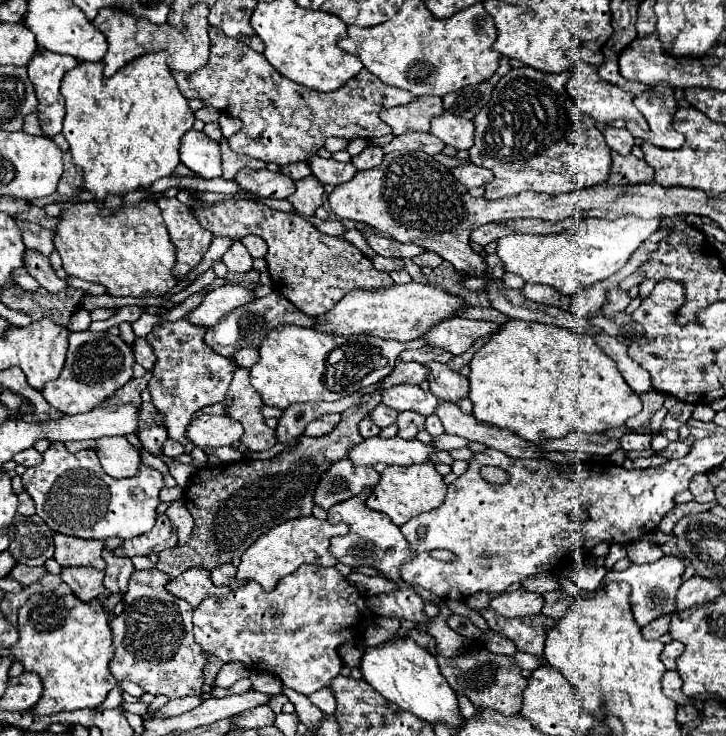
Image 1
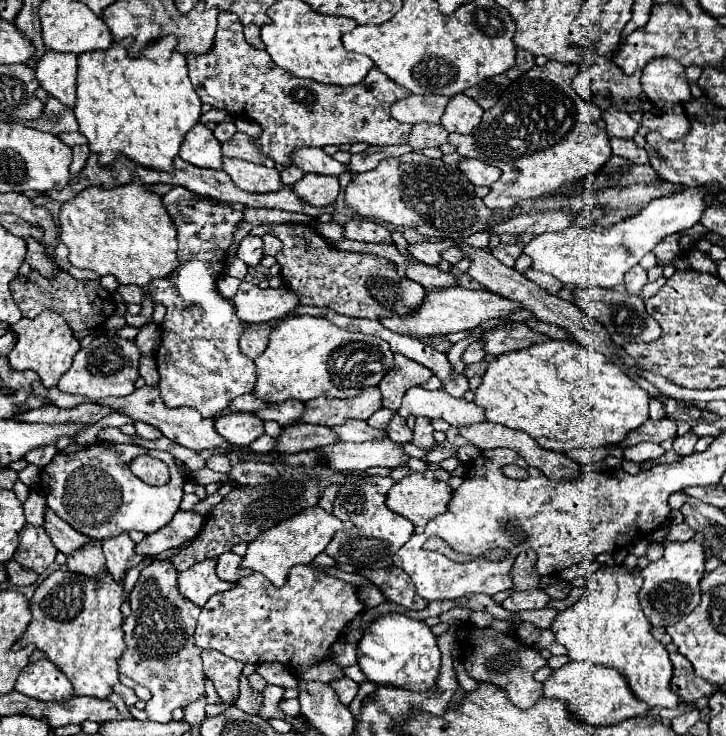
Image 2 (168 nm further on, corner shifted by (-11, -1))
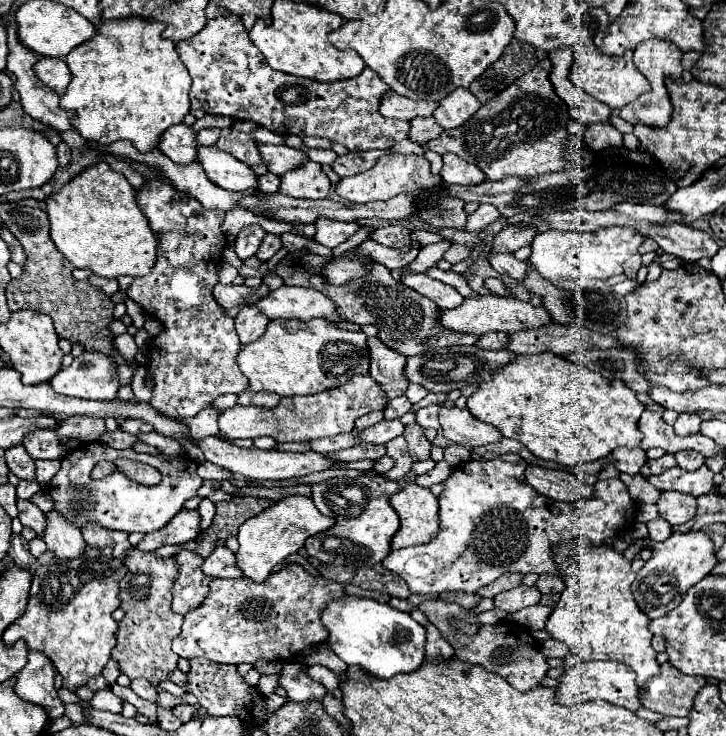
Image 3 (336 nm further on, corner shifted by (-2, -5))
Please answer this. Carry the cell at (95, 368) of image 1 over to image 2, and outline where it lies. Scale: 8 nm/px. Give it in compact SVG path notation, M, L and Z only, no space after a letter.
M98 335L86 349L80 349L74 355L72 367L60 377L58 389L62 393L72 393L72 395L82 395L92 401L96 399L106 399L106 397L124 397L132 393L136 387L136 379L140 377L138 365L140 365L140 351L134 345L134 341L122 339L118 335Z

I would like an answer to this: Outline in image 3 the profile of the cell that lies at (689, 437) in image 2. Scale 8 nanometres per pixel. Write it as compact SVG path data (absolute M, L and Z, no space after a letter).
M683 413L683 415L677 417L677 421L675 421L673 427L675 427L675 433L679 433L679 437L687 437L687 435L699 431L701 421L703 419L697 413Z

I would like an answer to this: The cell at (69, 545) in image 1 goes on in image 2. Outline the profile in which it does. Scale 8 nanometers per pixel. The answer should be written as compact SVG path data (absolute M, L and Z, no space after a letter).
M46 509L46 521L44 521L44 527L48 531L48 535L52 537L52 543L56 545L58 551L62 551L64 555L70 555L86 545L92 543L92 539L84 537L82 533L78 533L76 529L72 529L66 521L58 519L52 509Z

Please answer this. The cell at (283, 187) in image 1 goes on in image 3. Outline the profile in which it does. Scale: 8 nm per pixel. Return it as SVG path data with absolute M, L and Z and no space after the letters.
M199 147L197 163L203 165L207 179L227 191L247 191L257 187L257 175L233 155L217 147Z

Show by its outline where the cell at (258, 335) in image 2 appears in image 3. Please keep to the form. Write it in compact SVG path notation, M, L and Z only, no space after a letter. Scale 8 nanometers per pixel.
M253 305L243 307L239 311L239 315L235 317L235 329L241 339L241 345L247 345L247 343L255 341L257 337L261 337L261 333L265 333L267 323L269 323L269 319L257 307L253 307Z

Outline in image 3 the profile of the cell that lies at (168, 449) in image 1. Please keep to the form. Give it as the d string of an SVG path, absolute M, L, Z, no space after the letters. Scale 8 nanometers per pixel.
M117 429L117 431L105 431L99 441L105 443L105 445L111 445L115 449L129 449L139 439L135 435L131 435L131 433L125 433L123 429Z

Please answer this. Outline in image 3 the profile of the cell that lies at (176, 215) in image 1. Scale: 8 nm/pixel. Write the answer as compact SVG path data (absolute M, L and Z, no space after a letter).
M147 181L139 187L137 205L147 217L159 247L151 273L135 277L127 289L127 297L157 317L165 327L149 345L147 367L155 383L149 403L173 419L195 417L201 409L209 407L215 397L225 393L239 395L249 387L247 377L235 361L241 343L233 319L225 317L213 299L217 263L225 249L221 229L225 213L203 209L195 197L175 193L165 181Z

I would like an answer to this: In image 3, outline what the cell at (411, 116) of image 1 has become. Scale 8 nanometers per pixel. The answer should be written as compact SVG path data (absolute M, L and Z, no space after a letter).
M387 91L381 97L379 113L389 119L403 119L411 121L415 117L431 117L437 109L435 101L413 101L409 97L401 97L395 91Z

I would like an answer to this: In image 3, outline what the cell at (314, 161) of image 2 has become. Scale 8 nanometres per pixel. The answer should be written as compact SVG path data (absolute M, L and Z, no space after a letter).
M259 145L257 149L261 153L261 159L263 159L263 165L267 167L267 171L275 173L275 175L283 175L307 161L305 153L291 149L287 145Z

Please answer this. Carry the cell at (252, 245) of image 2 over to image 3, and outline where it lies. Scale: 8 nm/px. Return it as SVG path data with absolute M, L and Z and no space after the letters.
M259 225L243 227L239 231L237 239L235 239L235 253L237 253L237 257L243 261L243 259L255 255L259 245L261 245L261 241L263 241L263 237L265 237L265 231Z

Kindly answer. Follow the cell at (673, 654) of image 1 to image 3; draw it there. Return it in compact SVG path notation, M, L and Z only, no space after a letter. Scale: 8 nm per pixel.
M671 663L661 665L661 673L651 677L639 689L639 701L643 707L671 717L687 717L693 705L693 697L703 689L707 681L703 677L689 677L679 673Z

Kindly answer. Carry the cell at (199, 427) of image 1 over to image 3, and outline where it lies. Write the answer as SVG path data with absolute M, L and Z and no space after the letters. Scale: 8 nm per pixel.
M353 375L345 385L327 389L323 393L307 395L307 397L283 397L273 409L267 407L243 407L235 405L225 409L219 415L219 429L231 439L255 439L261 435L269 435L279 443L285 441L313 441L321 437L333 437L339 433L353 431L353 421L371 411L385 409L387 393L383 387L369 375Z

